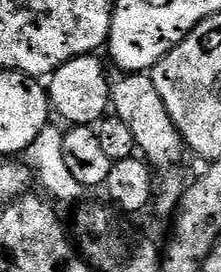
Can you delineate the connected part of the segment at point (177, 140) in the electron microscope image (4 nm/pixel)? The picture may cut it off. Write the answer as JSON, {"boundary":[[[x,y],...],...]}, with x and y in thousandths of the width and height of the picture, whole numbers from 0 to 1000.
{"boundary":[[[529,268],[498,301],[498,390],[502,401],[552,441],[570,441],[570,460],[588,467],[588,489],[615,518],[615,548],[692,614],[760,610],[742,618],[796,618],[814,596],[814,577],[842,566],[833,507],[805,485],[769,412],[751,412],[751,382],[733,382],[733,353],[715,353],[715,324],[697,324],[683,268],[566,272]]]}

